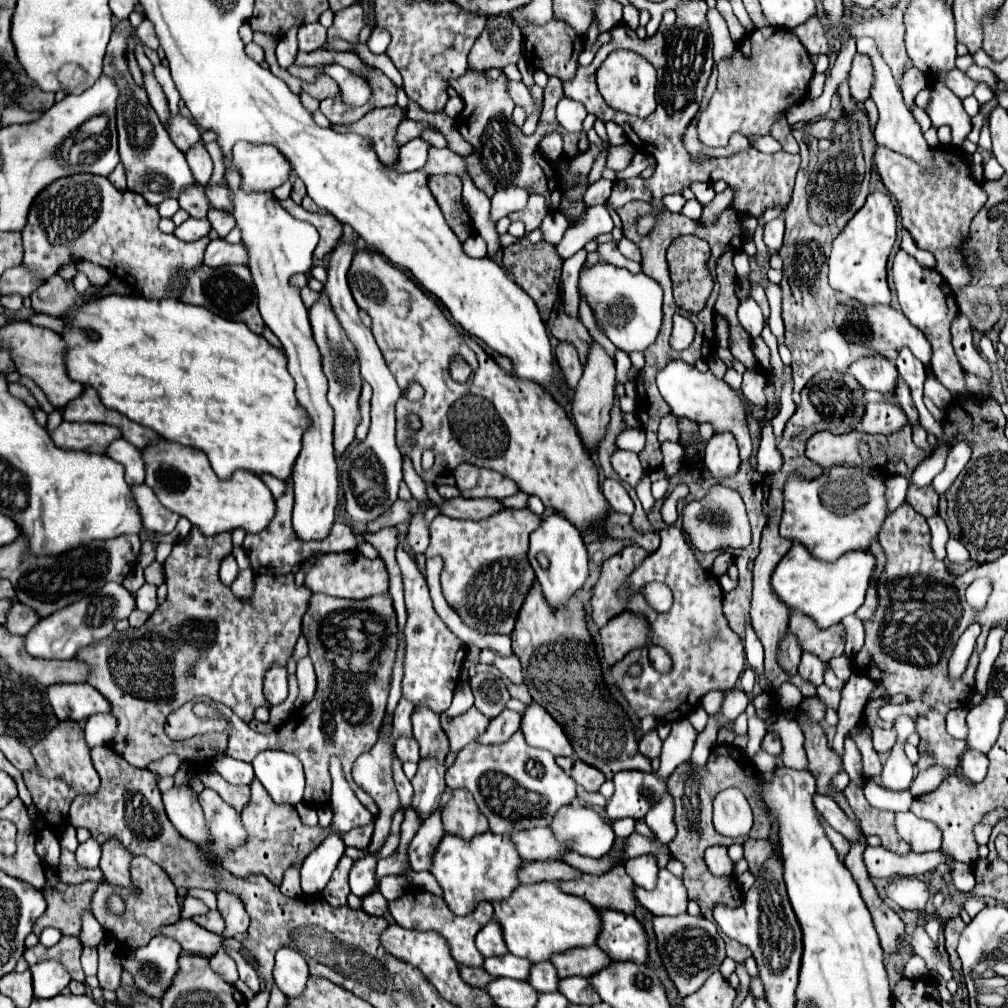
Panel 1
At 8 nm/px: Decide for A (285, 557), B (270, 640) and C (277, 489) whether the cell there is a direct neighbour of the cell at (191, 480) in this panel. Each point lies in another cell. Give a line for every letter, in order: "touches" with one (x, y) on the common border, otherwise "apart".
A: touches (268, 523)
B: touches (210, 535)
C: touches (267, 487)

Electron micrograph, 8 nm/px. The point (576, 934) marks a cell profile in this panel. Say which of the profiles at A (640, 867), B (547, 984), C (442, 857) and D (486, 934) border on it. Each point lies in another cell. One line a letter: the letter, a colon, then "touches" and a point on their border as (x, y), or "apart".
A: apart
B: touches (541, 961)
C: touches (509, 896)
D: touches (502, 934)

